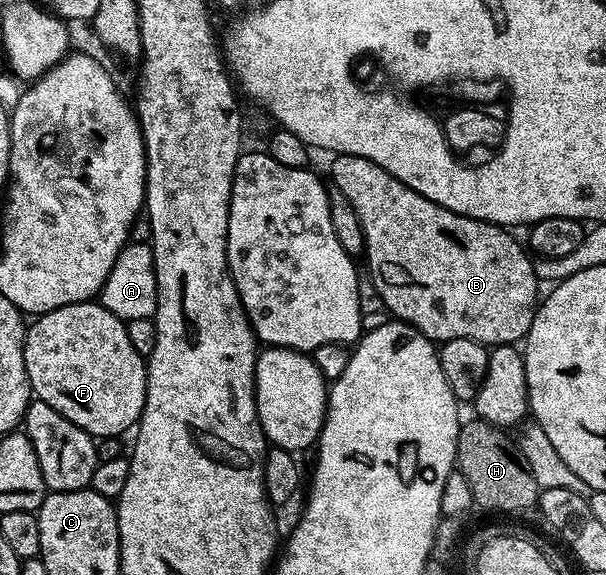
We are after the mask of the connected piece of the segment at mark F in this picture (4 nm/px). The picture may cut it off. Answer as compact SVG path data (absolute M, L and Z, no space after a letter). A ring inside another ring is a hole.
M91 301L88 303L73 303L64 305L60 309L52 309L48 313L37 316L26 328L26 348L24 349L24 361L26 362L26 372L30 382L30 390L39 400L47 402L48 405L56 409L56 412L63 414L68 421L72 421L80 429L93 437L122 437L125 431L135 426L142 417L142 410L146 404L146 372L148 370L147 360L136 349L132 349L132 341L128 341L126 323L117 319L107 307L101 302Z

